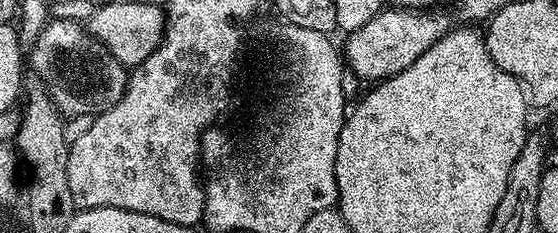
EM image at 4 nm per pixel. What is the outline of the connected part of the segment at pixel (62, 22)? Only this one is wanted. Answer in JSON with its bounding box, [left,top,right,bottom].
[31,18,129,117]

